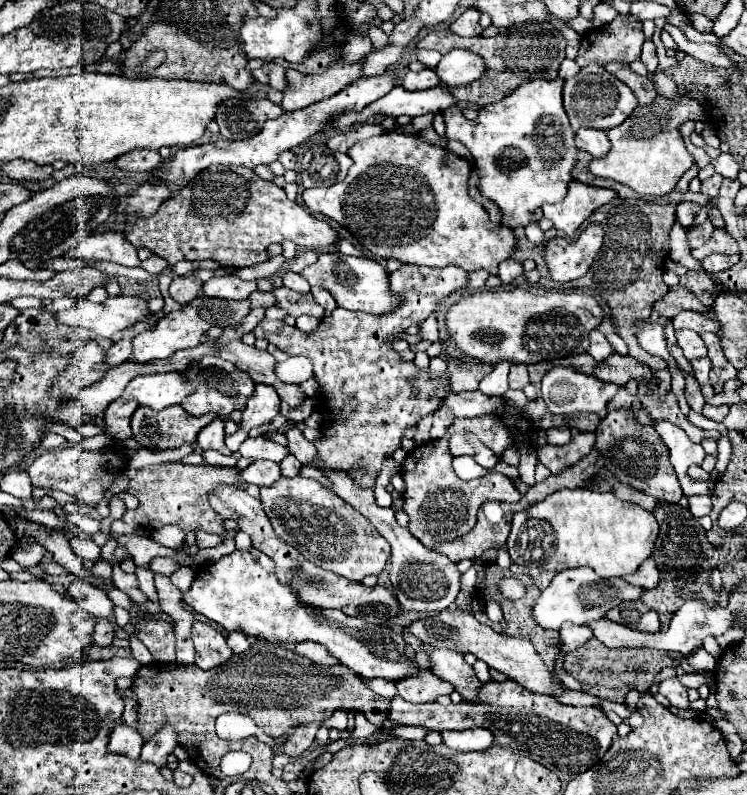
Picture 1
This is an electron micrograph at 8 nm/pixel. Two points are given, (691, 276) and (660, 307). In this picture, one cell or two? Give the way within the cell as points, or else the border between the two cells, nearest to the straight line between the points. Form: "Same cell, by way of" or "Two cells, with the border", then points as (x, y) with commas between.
Two cells, with the border (679, 284), (690, 289), (703, 303), (703, 306), (706, 306), (709, 310)

